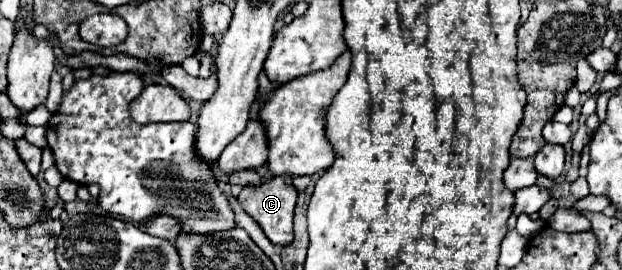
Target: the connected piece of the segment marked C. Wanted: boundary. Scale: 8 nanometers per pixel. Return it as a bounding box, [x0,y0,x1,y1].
[239,174,297,246]

